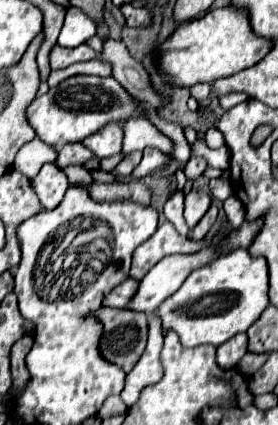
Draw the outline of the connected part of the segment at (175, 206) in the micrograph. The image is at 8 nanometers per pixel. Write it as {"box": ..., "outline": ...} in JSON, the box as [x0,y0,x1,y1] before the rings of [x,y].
{"box":[165,192,189,234],"outline":[[[175,192],[167,202],[165,202],[165,218],[177,228],[179,234],[187,234],[189,228],[185,224],[185,218],[183,218],[183,193]]]}

